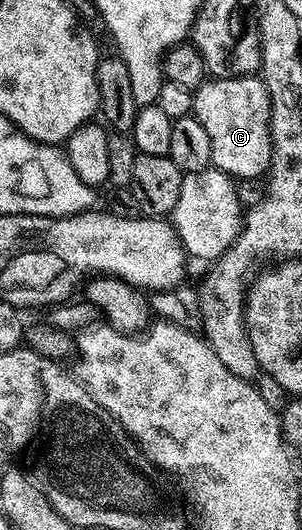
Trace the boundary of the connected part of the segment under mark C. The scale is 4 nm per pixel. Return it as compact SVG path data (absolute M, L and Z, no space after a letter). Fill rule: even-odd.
M261 76L215 77L207 79L200 88L193 90L194 107L192 116L208 134L212 143L213 168L230 174L235 179L258 179L270 168L270 99Z

